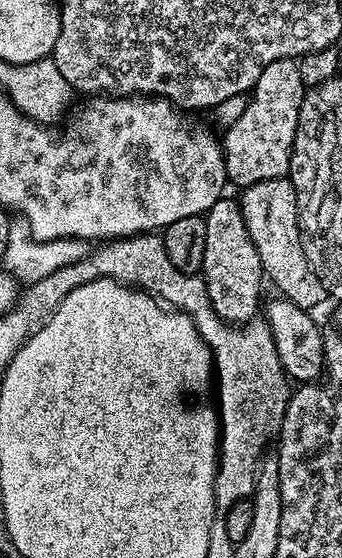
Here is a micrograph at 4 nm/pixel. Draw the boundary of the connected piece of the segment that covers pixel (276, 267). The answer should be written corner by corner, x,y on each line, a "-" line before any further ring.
291,179
263,180
251,184
239,195
240,213
246,222
246,230
250,230
258,258
262,258
265,277
270,284
272,280
283,299
294,302
294,306
299,308
316,310
326,300
326,293
318,274
314,274
300,241
300,213
296,202
296,187

